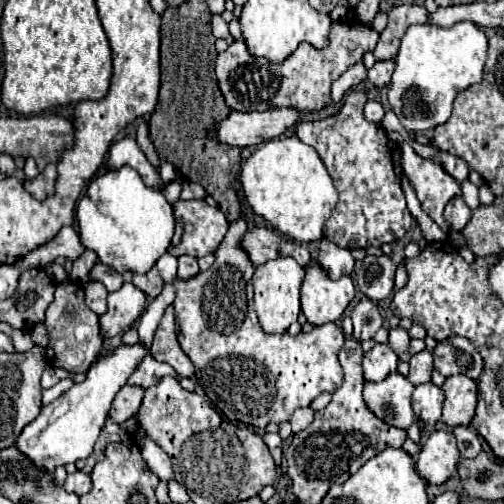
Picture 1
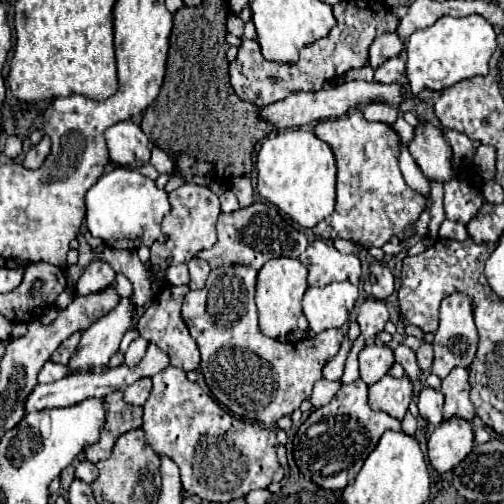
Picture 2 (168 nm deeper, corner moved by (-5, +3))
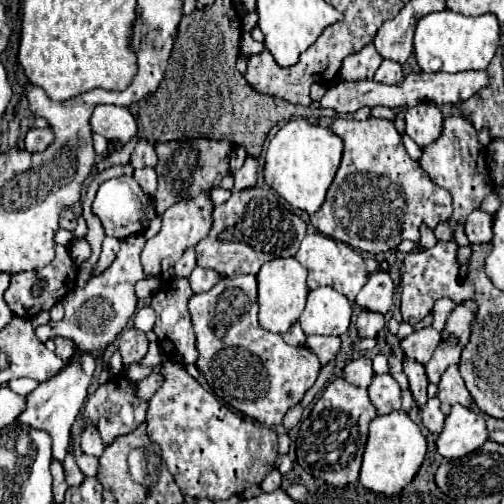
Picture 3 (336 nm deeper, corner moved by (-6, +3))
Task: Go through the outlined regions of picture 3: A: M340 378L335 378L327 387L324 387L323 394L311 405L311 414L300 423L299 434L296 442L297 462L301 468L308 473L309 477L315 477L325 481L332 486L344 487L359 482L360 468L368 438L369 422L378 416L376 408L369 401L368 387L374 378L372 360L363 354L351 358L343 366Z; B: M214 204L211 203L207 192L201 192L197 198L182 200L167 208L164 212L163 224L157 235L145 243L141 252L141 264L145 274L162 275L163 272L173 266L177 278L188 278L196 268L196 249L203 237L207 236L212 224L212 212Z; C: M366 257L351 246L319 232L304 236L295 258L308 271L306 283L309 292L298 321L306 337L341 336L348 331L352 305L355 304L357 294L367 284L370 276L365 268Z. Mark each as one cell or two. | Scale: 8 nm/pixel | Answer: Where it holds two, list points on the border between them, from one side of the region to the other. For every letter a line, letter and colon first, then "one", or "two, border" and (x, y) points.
A: two, border (340, 378), (342, 377), (355, 386), (367, 389)
B: two, border (194, 247), (190, 246), (178, 258), (174, 267)
C: two, border (309, 291), (327, 285), (342, 293), (351, 305)

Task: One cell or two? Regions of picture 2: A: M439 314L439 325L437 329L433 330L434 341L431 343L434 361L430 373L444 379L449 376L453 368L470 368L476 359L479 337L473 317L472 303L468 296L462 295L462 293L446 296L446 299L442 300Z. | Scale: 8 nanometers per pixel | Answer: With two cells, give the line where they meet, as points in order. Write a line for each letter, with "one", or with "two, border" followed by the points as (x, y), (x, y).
A: one

